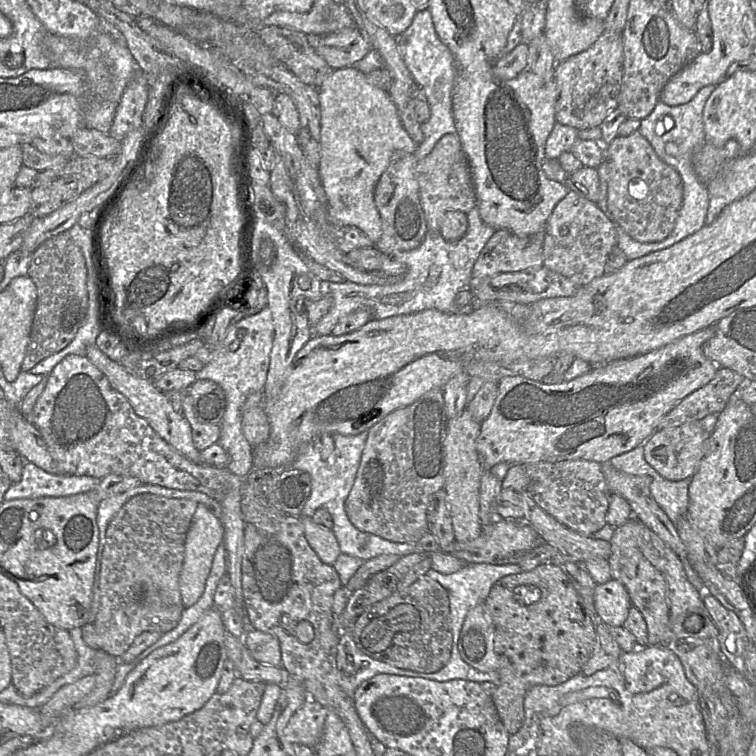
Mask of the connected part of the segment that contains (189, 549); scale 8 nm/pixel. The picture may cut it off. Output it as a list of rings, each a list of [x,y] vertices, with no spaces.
[[[198,505],[185,540],[184,560],[179,575],[179,591],[184,607],[195,604],[202,595],[207,577],[211,570],[213,557],[223,543],[224,527],[207,507]]]

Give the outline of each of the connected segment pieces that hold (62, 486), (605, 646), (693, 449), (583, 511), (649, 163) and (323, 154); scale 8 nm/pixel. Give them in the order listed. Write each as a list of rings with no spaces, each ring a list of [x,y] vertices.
[[[26,462],[21,480],[6,491],[4,501],[40,497],[65,497],[94,489],[101,479],[91,476],[51,474]]]
[[[601,622],[596,624],[596,633],[597,650],[586,663],[581,673],[586,676],[591,676],[600,670],[610,667],[618,661],[623,653],[605,623]]]
[[[700,420],[686,423],[680,427],[656,431],[643,444],[644,458],[667,480],[691,479],[706,454],[706,442],[709,436],[710,431],[703,427]]]
[[[565,460],[554,463],[538,462],[522,465],[527,467],[527,474],[529,476],[528,491],[530,495],[539,507],[561,524],[585,536],[593,536],[594,533],[601,530],[607,524],[606,515],[611,491],[607,485],[600,463],[588,460]]]
[[[638,132],[615,138],[605,147],[609,165],[607,205],[623,230],[640,243],[660,242],[674,229],[683,202],[683,183],[676,169],[656,154]]]
[[[356,68],[334,69],[318,87],[321,111],[320,162],[318,173],[323,186],[327,214],[338,225],[355,226],[362,230],[373,243],[380,239],[381,218],[374,201],[374,190],[381,175],[388,168],[397,150],[415,153],[419,144],[409,136],[401,122],[398,108],[389,92],[371,84],[366,75]]]

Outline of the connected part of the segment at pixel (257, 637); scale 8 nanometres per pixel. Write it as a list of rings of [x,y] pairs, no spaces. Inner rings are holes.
[[[250,630],[243,637],[243,644],[257,662],[281,666],[280,643],[275,636],[259,630]]]

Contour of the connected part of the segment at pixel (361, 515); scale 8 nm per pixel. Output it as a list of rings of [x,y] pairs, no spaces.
[[[433,388],[367,430],[355,481],[345,501],[346,514],[358,530],[409,544],[417,544],[428,532],[430,500],[444,486],[447,421],[442,389]]]

